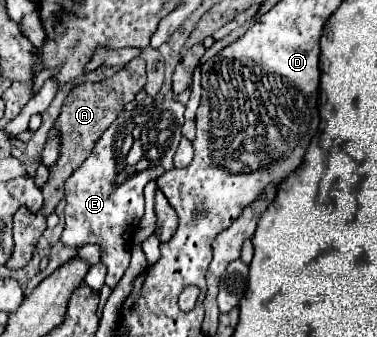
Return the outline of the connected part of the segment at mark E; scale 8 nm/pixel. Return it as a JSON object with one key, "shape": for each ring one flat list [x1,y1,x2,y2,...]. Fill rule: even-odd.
{"shape":[[164,98,158,104,138,104,132,112,122,112,114,124,102,134,102,138,96,142,92,154,84,160,84,164,66,180,64,186,64,198,66,198,66,228,62,232,62,242,72,248,80,248,84,244,98,244,102,248,102,262,108,268,108,280,106,286,114,288,118,280,122,278,124,270,130,264,130,240,132,230,138,228,142,216,144,216,144,186,150,180,156,180,164,174,164,170,172,170,172,156,178,148,178,142,182,138,182,124,184,124,184,104,178,104,170,98],[140,140,140,162,130,162,128,154,132,144]]}

